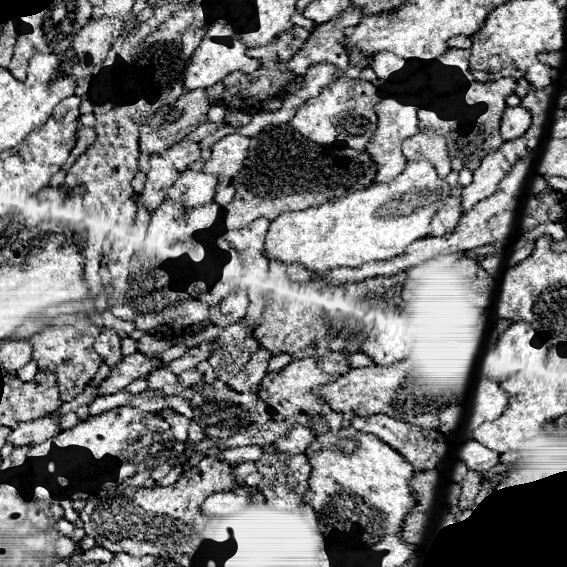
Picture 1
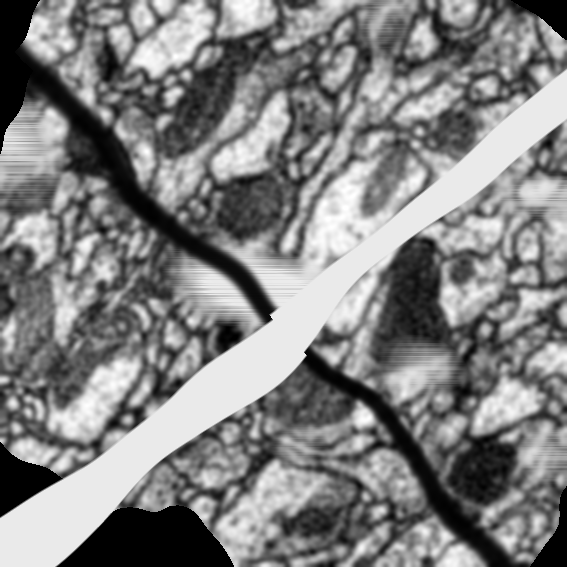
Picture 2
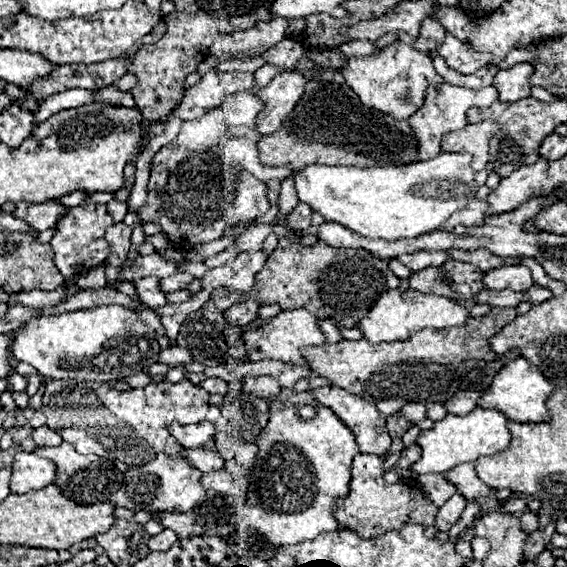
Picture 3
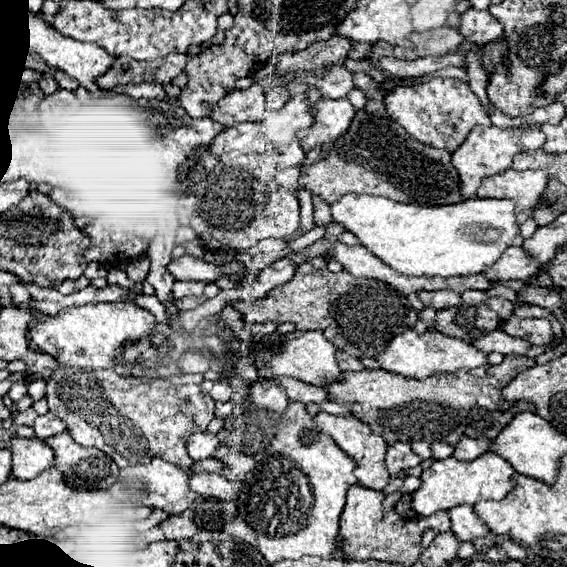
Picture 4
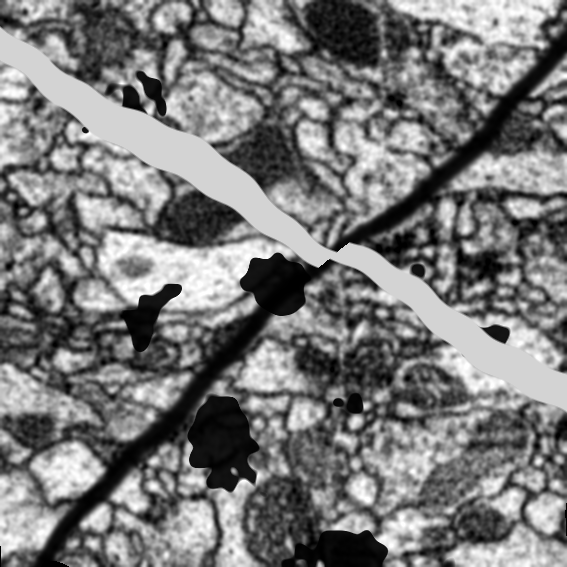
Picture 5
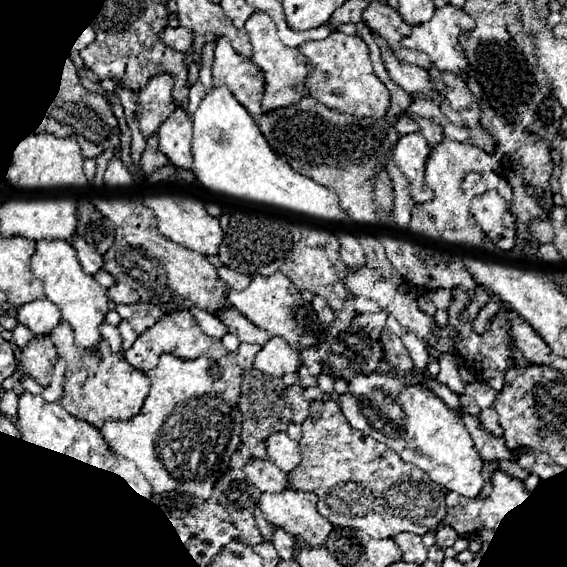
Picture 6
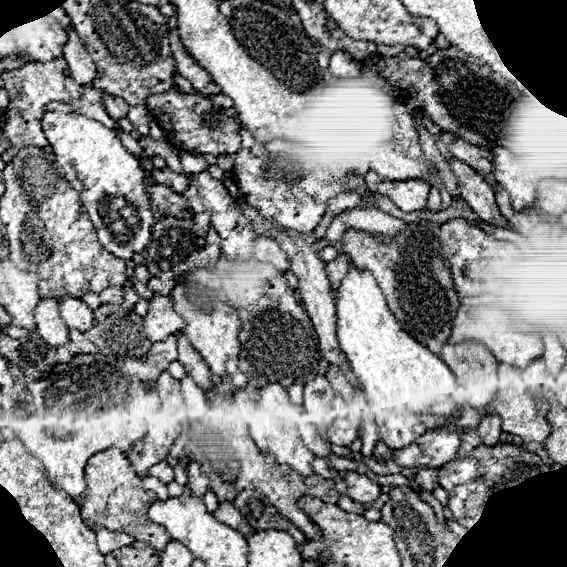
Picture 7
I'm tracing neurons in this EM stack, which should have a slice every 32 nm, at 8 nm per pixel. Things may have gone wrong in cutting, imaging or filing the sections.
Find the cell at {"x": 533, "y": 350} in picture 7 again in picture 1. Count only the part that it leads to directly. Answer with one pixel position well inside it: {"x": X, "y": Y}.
{"x": 396, "y": 117}

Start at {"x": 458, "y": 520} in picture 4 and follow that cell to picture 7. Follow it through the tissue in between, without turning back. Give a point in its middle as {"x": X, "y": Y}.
{"x": 176, "y": 558}

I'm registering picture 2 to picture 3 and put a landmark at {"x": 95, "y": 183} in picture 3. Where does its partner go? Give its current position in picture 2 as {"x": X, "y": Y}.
{"x": 264, "y": 477}

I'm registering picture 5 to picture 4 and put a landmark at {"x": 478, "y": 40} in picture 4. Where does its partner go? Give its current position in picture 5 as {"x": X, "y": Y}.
{"x": 173, "y": 31}

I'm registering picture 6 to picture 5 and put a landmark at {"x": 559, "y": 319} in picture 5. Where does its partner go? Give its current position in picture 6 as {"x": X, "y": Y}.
{"x": 501, "y": 460}

